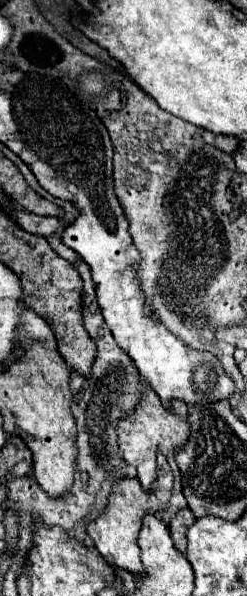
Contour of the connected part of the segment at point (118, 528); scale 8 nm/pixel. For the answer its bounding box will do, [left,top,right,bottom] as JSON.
[87,453,173,575]

